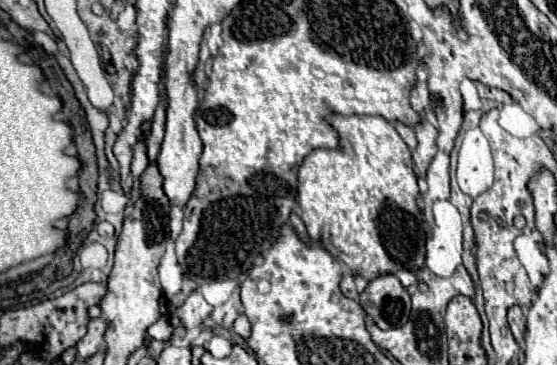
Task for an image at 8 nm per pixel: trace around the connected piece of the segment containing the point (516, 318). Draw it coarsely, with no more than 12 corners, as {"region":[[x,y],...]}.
{"region":[[521,306],[507,310],[507,322],[515,340],[523,344],[525,316]]}

